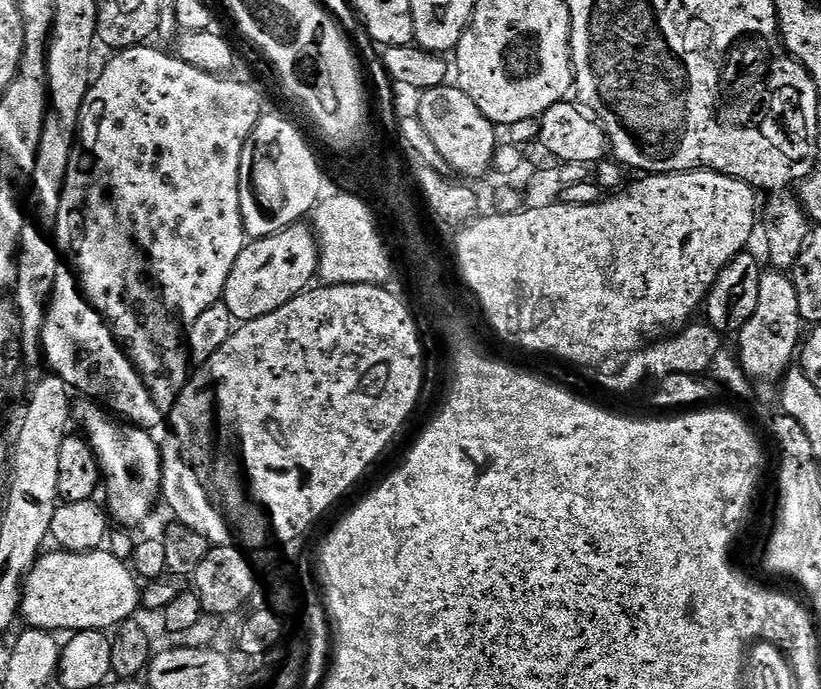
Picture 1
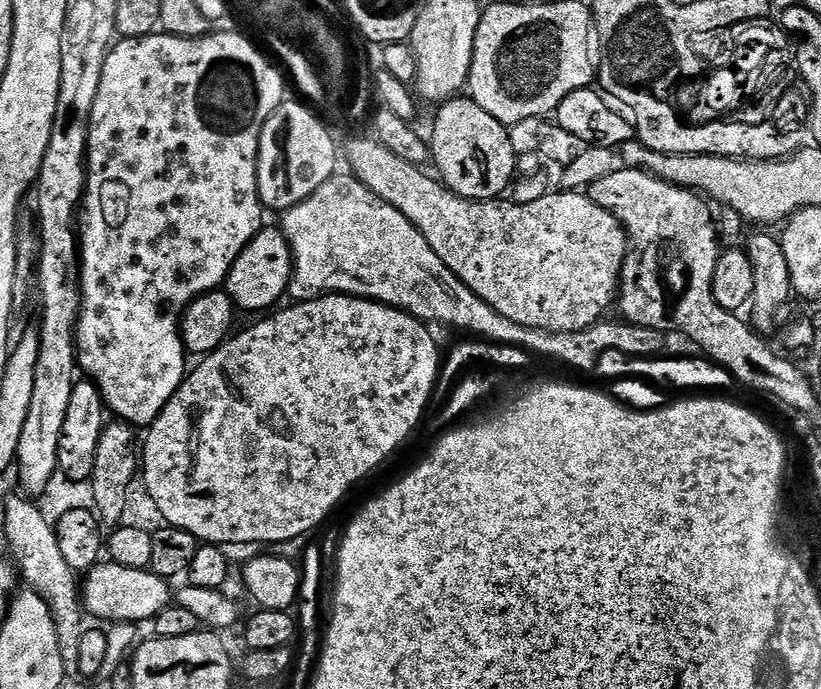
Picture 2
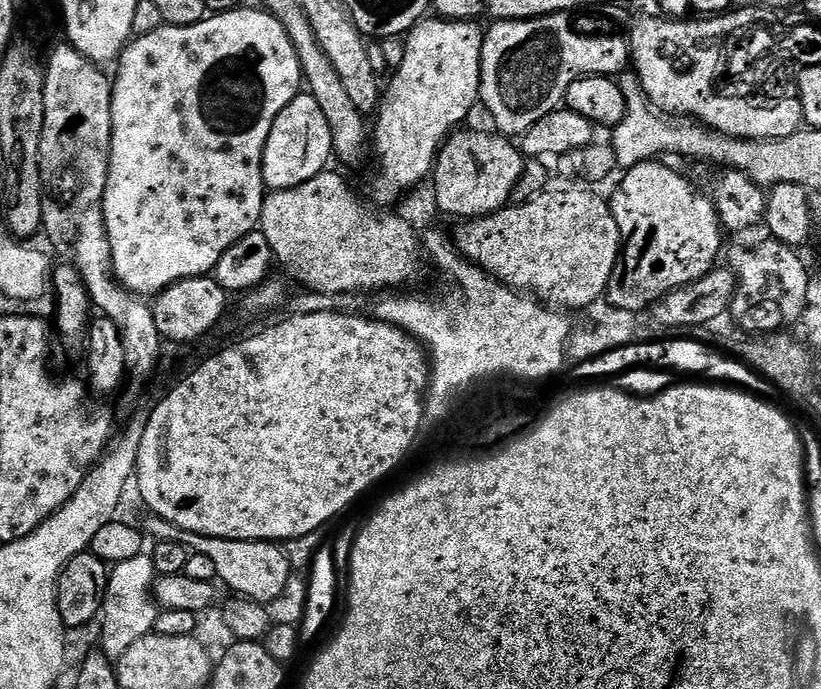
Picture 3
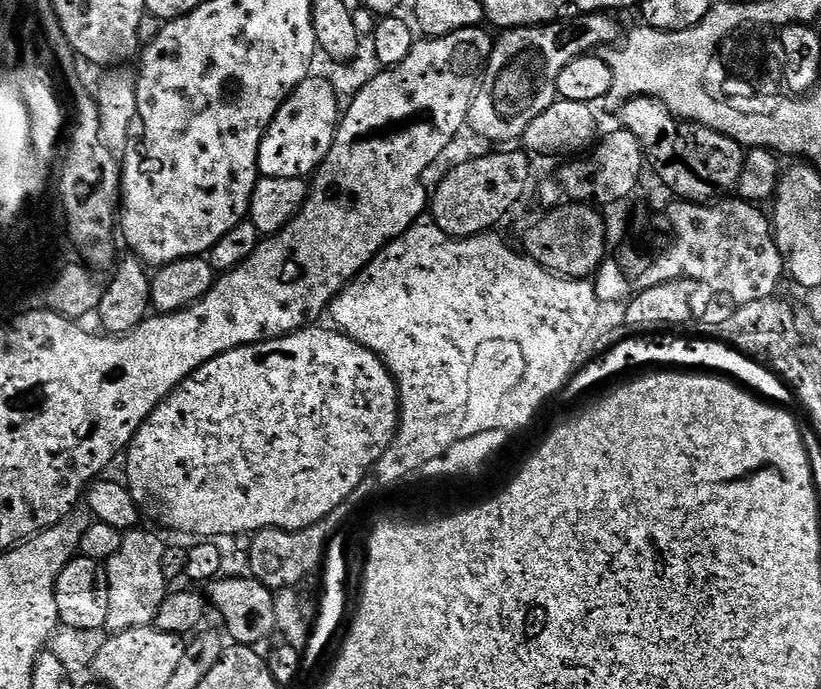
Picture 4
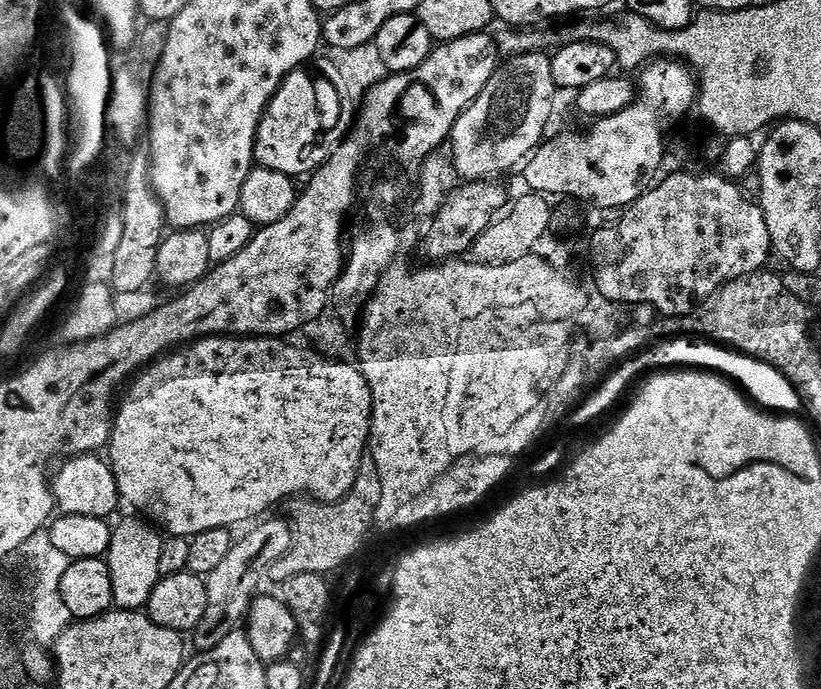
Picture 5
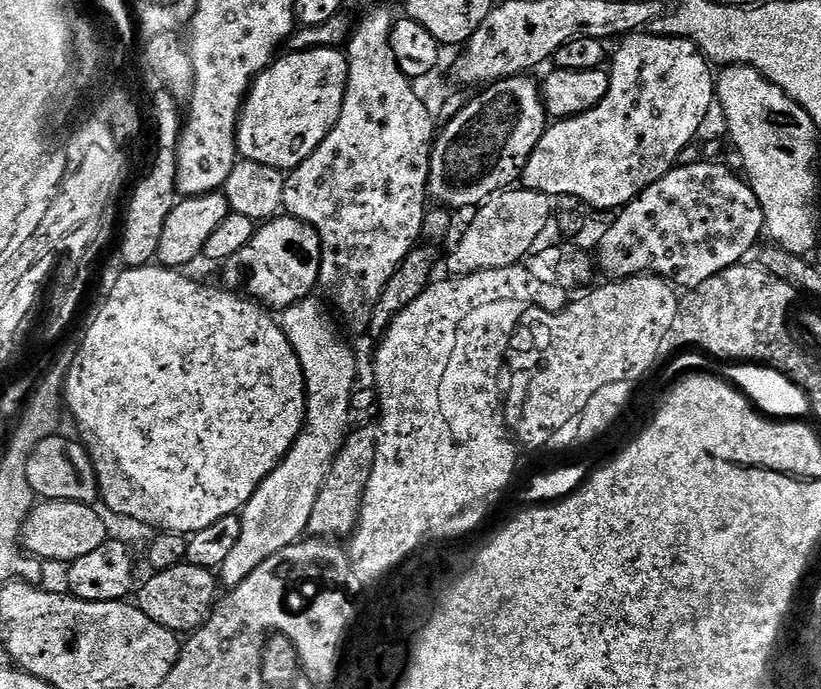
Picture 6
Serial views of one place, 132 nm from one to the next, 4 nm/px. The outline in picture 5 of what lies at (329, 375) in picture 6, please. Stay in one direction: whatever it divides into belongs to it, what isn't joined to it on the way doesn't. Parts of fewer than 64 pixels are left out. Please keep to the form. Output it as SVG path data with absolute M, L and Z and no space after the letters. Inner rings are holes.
M285 519L270 520L254 529L246 538L241 541L239 539L220 566L207 575L208 606L203 622L194 630L192 636L199 653L215 651L224 639L243 623L252 599L260 590L258 588L263 574L265 576L277 561L289 552L291 545L291 525Z

